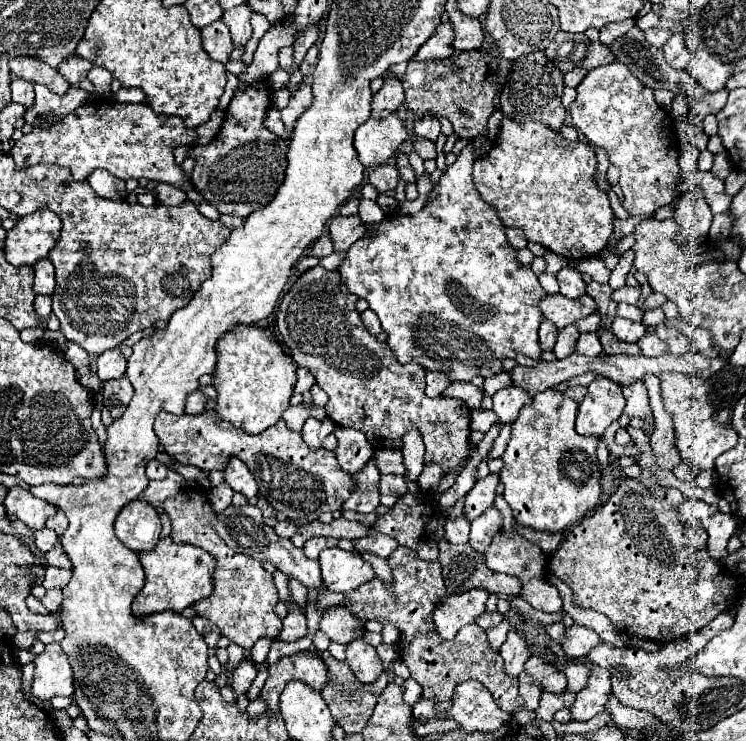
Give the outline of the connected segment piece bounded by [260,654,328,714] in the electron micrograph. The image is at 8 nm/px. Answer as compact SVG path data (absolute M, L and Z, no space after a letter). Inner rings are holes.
M298 654L292 658L280 658L276 664L268 668L268 678L262 688L260 698L266 704L266 710L278 712L278 702L284 686L290 680L300 680L312 686L314 690L322 690L324 684L328 682L328 668L322 658L316 654Z

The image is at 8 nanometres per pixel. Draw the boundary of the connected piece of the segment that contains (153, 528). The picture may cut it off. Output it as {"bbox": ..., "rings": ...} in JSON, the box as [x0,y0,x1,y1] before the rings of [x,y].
{"bbox":[116,500,160,552],"rings":[[[132,500],[126,504],[116,522],[116,536],[134,552],[152,550],[160,540],[160,516],[146,500]]]}

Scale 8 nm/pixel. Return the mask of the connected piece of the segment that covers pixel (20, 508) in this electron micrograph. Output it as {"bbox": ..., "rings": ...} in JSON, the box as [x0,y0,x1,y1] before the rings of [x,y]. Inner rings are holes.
{"bbox":[4,486,58,530],"rings":[[[20,486],[10,488],[6,500],[4,500],[4,508],[8,516],[14,516],[18,520],[22,520],[28,528],[32,530],[40,530],[44,528],[46,518],[54,516],[58,512],[56,506],[36,498],[34,494],[22,490]]]}

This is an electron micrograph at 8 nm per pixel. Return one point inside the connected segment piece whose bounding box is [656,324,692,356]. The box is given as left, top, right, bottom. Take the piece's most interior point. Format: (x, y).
(678, 344)

